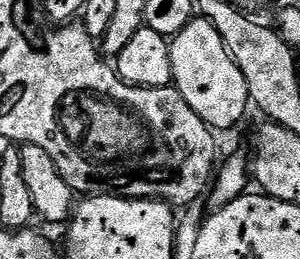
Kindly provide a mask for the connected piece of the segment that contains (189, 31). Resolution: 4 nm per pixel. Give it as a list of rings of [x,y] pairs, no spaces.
[[[194,17],[186,29],[171,36],[170,61],[176,90],[213,132],[228,131],[243,121],[244,114],[250,111],[246,77],[242,77],[242,69],[238,69],[222,37],[218,37],[218,29],[208,19]]]

